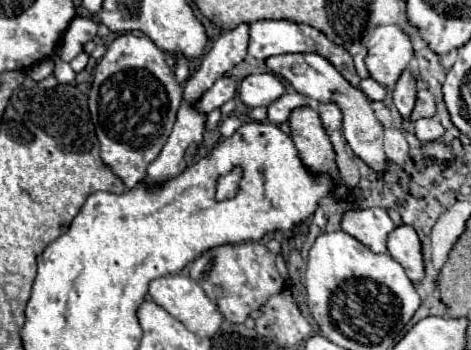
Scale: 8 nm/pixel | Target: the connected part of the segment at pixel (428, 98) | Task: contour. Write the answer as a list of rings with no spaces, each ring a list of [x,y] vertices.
[[[420,89],[418,91],[418,99],[416,99],[416,107],[414,107],[412,115],[410,115],[410,121],[414,123],[414,121],[418,121],[422,117],[434,117],[434,113],[436,113],[434,97],[430,95],[428,89]]]

